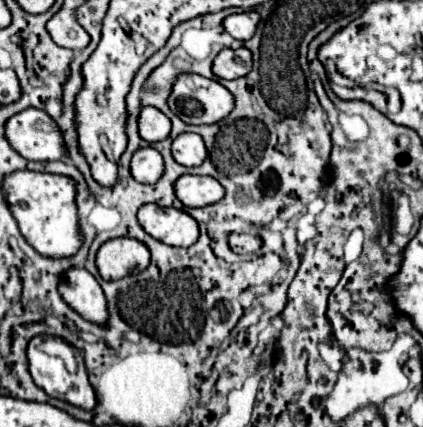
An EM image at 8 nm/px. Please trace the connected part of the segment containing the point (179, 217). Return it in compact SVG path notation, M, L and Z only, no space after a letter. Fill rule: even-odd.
M144 204L138 210L138 222L150 236L168 246L188 248L198 240L196 220L176 208Z

